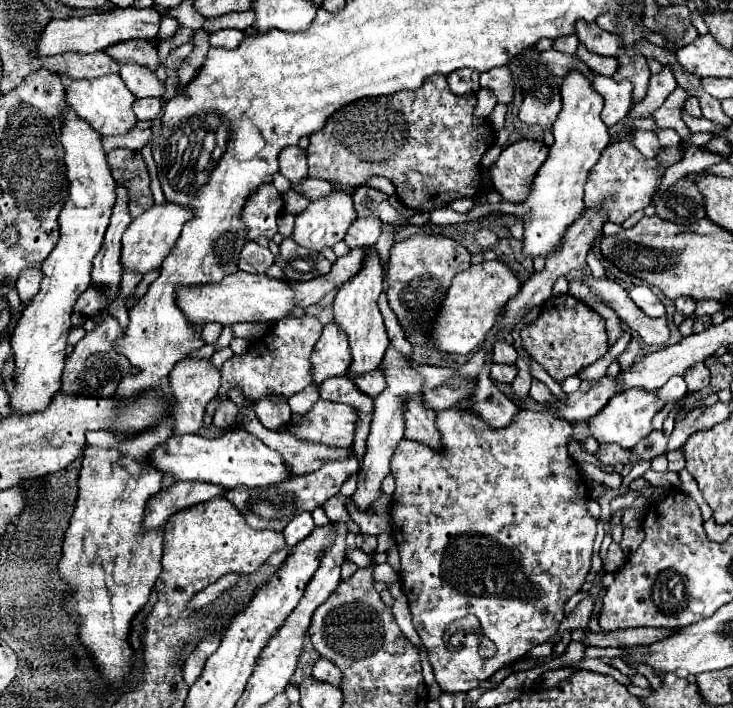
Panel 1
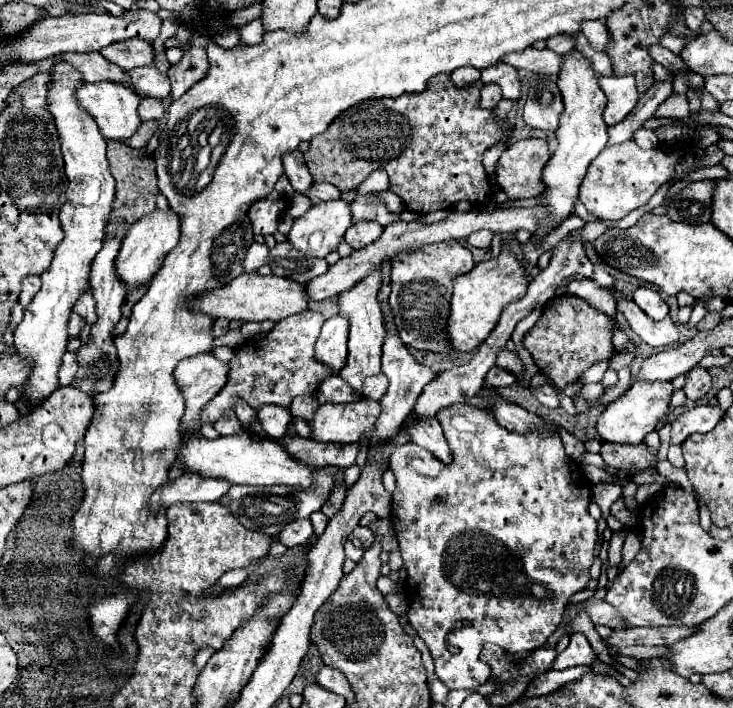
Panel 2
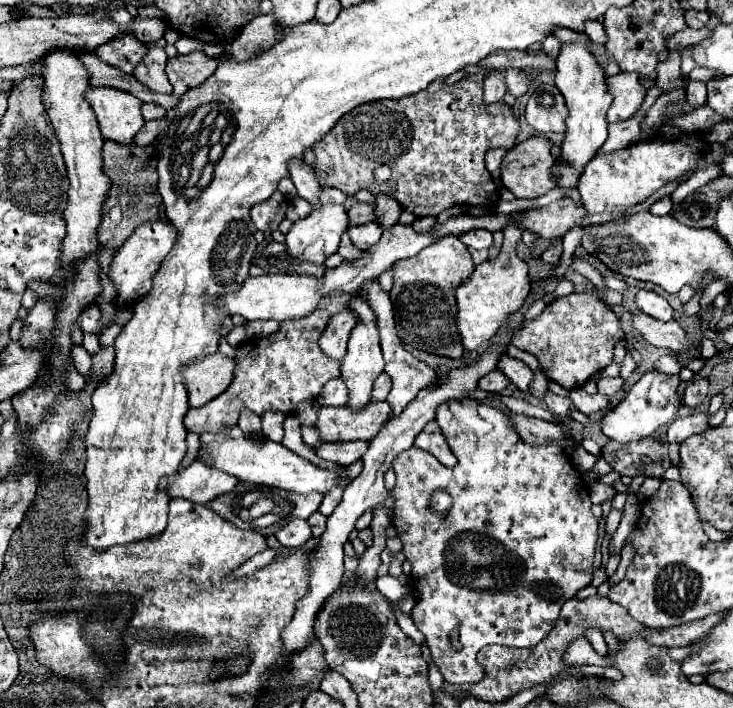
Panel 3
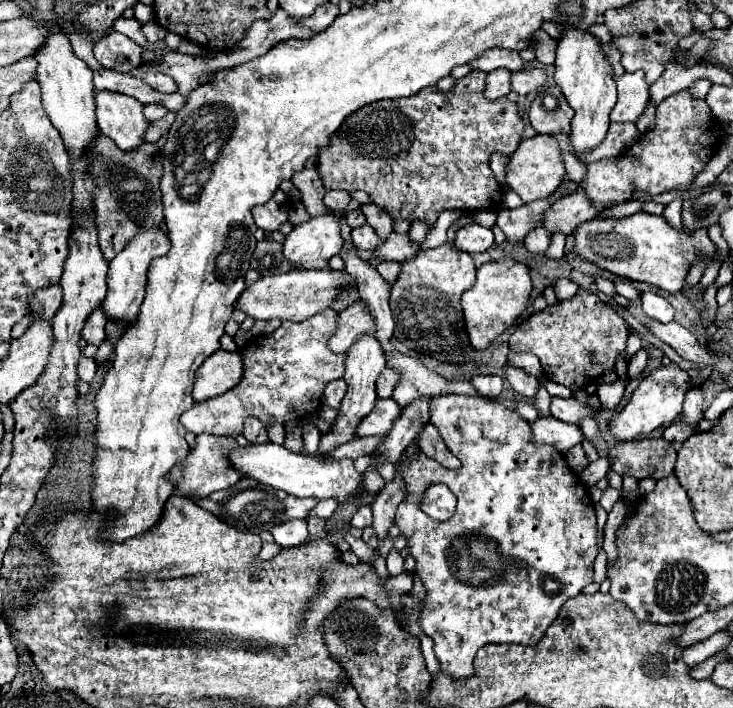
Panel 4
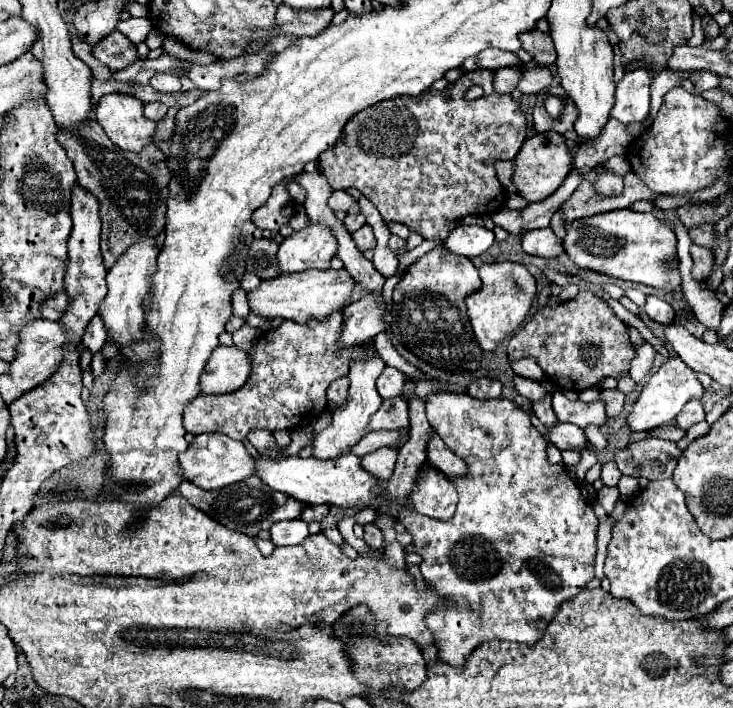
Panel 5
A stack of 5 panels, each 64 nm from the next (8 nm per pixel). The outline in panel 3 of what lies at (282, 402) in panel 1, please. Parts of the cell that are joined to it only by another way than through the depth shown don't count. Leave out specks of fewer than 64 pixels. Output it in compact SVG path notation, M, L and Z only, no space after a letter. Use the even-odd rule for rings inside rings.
M276 412L262 414L262 432L266 438L282 442L282 438L284 438L284 416L276 414Z

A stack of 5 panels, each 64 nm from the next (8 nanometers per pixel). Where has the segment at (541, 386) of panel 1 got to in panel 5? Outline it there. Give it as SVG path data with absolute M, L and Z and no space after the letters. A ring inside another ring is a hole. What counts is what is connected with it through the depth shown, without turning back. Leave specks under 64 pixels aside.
M552 392L552 408L560 422L572 422L580 428L586 428L588 424L602 426L606 422L604 414L604 402L582 402L582 400L568 400L560 392Z

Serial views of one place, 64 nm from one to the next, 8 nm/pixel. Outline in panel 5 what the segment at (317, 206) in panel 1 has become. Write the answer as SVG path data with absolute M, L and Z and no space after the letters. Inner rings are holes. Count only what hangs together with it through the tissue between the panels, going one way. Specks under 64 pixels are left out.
M310 224L304 230L292 232L278 248L280 272L304 272L310 268L326 270L336 254L336 236L328 226Z

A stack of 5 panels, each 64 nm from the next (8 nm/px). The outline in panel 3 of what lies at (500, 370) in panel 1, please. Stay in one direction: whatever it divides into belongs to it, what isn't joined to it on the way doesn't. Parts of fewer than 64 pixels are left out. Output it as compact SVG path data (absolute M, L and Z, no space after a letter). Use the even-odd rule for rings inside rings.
M494 368L490 374L486 374L482 380L480 380L480 390L486 390L486 392L502 392L506 386L508 386L508 378L504 378L504 374L500 374L498 368Z

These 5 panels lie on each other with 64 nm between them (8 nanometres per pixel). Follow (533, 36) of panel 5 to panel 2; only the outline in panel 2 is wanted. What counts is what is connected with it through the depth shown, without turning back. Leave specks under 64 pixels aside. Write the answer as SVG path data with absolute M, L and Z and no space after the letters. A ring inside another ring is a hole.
M558 34L554 38L548 38L548 48L558 52L558 54L570 54L576 46L576 40L572 36L566 36L566 34Z

